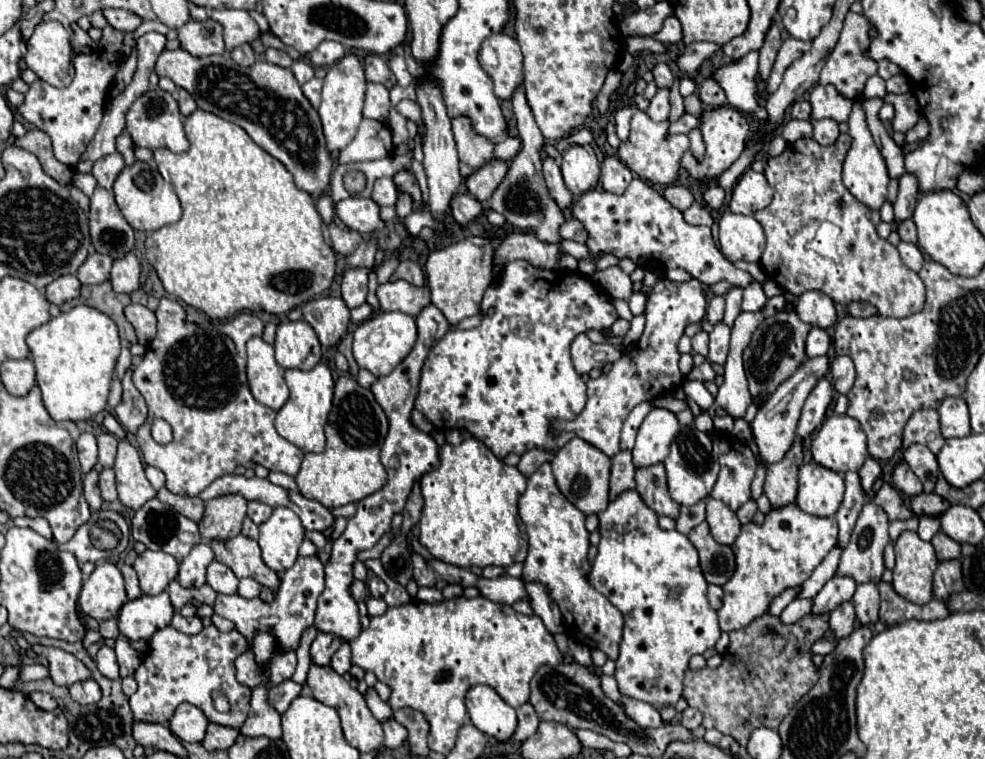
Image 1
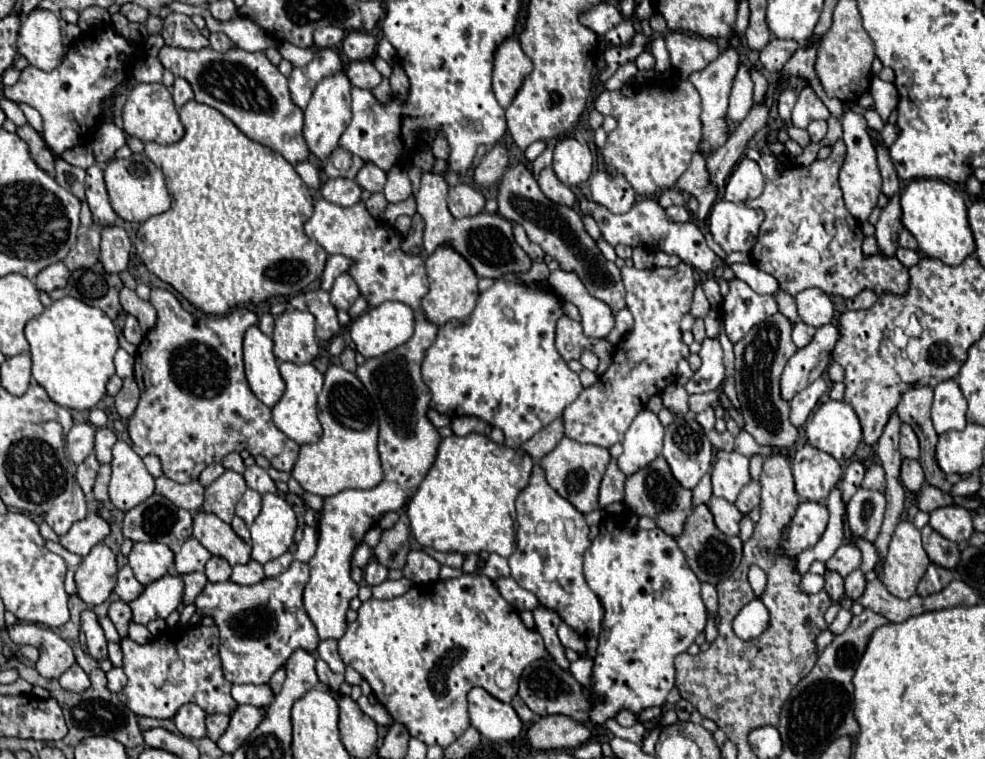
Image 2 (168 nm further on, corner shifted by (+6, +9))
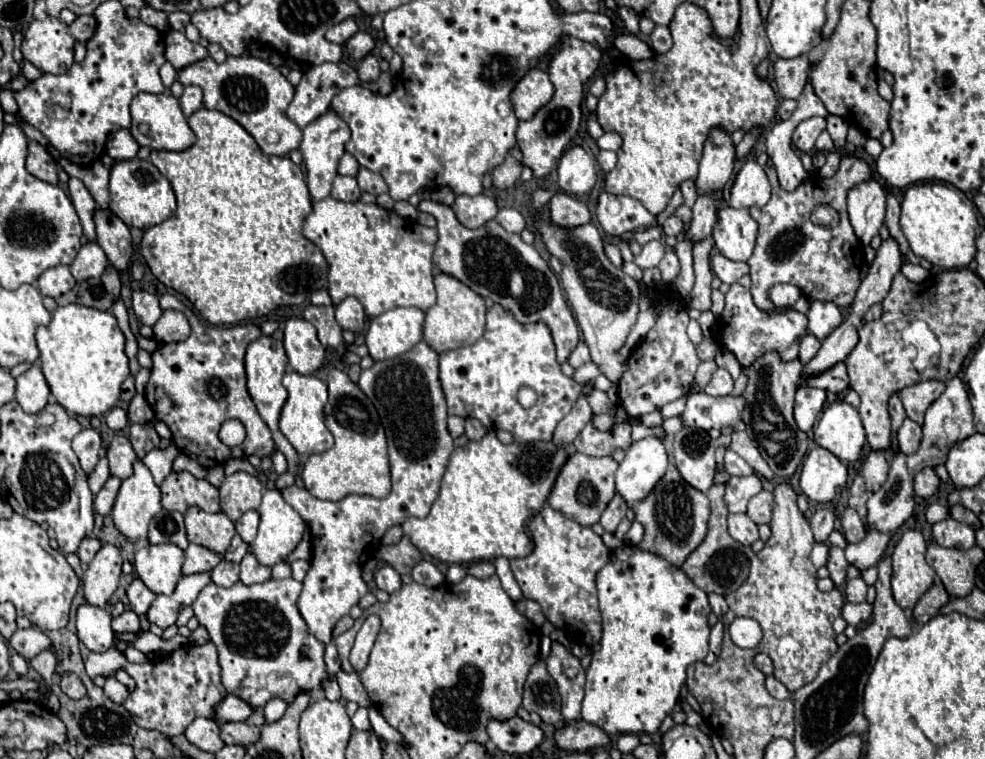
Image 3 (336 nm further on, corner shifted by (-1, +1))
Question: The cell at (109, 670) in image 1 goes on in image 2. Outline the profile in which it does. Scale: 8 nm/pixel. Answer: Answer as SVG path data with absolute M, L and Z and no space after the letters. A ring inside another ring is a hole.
M87 609L81 613L81 625L83 625L83 631L87 635L87 649L89 649L89 655L97 661L101 659L107 659L107 639L103 635L103 629L99 627L97 623L97 615Z

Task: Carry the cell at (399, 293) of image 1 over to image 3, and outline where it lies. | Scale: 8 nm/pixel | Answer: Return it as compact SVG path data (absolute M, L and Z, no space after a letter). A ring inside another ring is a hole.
M326 197L322 201L312 203L312 213L304 221L304 237L310 239L328 261L328 293L334 305L338 305L346 297L356 297L368 317L378 317L380 313L394 307L418 307L426 311L436 303L432 279L432 253L438 241L436 227L424 227L376 203L346 203Z

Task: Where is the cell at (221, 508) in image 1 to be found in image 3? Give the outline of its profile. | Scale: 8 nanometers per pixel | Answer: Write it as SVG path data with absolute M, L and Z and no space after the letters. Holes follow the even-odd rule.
M236 471L234 475L228 475L224 483L220 485L220 509L236 521L244 511L258 509L262 499L262 483L258 477Z

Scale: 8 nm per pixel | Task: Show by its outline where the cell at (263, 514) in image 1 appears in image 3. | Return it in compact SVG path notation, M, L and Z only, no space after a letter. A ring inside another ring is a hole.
M246 511L236 521L236 533L242 537L242 541L246 541L246 543L252 543L254 541L256 531L258 531L258 521L260 521L258 511Z

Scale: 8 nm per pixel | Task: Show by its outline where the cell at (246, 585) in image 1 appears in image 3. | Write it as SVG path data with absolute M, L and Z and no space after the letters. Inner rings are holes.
M246 553L246 557L240 561L240 581L252 585L252 583L264 583L268 579L270 579L270 567L260 565L252 553Z

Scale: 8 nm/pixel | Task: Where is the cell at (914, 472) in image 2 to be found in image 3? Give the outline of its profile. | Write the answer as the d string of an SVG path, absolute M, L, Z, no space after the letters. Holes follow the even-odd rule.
M932 467L922 469L916 475L916 479L914 479L914 493L918 497L928 499L928 497L932 497L938 491L938 487L940 487L940 477L936 475L936 471Z

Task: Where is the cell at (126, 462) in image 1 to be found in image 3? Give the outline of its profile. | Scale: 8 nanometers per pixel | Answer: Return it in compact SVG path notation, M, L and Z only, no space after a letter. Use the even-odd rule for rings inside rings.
M136 461L134 475L122 481L120 493L112 507L116 529L132 543L148 537L150 519L162 509L160 487L142 461Z

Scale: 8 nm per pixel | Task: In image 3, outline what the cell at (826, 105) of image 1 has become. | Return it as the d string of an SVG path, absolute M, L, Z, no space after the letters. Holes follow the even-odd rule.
M810 117L806 121L802 121L794 135L792 135L792 145L802 151L802 153L812 153L814 151L814 143L816 137L826 129L826 119L822 117Z

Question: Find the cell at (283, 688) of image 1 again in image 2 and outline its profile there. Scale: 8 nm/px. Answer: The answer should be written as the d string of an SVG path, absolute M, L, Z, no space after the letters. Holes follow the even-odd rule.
M265 683L265 685L233 685L231 693L239 705L249 703L255 707L269 707L275 699L275 693L269 683Z

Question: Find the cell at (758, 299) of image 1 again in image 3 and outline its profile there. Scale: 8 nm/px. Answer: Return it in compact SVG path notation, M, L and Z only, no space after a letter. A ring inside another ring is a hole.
M734 283L726 293L726 307L716 323L716 329L718 329L716 335L720 337L722 347L734 353L734 357L742 367L748 367L766 351L780 353L792 343L800 343L808 335L808 319L804 313L798 313L794 309L788 309L784 313L764 313L754 305L750 291Z

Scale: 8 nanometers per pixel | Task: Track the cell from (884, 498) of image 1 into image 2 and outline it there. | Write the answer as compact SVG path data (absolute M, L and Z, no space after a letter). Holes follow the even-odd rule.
M871 465L865 473L863 479L863 487L865 489L875 489L875 491L885 491L885 471L881 465Z

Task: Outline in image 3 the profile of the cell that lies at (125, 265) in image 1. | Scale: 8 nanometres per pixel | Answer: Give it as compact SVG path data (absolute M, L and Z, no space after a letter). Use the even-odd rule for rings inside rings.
M96 209L94 223L96 223L98 245L104 249L108 261L118 271L124 271L128 267L130 255L132 255L128 227L110 209Z

